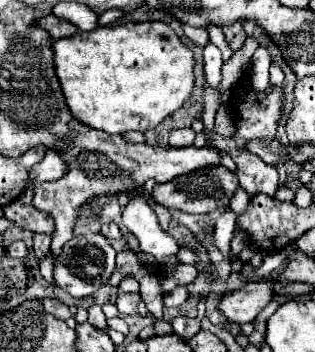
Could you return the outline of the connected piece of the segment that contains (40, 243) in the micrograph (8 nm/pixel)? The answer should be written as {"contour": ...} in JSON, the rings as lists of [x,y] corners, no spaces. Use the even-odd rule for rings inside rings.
{"contour":[[[43,233],[33,235],[33,251],[39,261],[49,253],[49,245],[51,245],[51,235],[43,235]]]}

